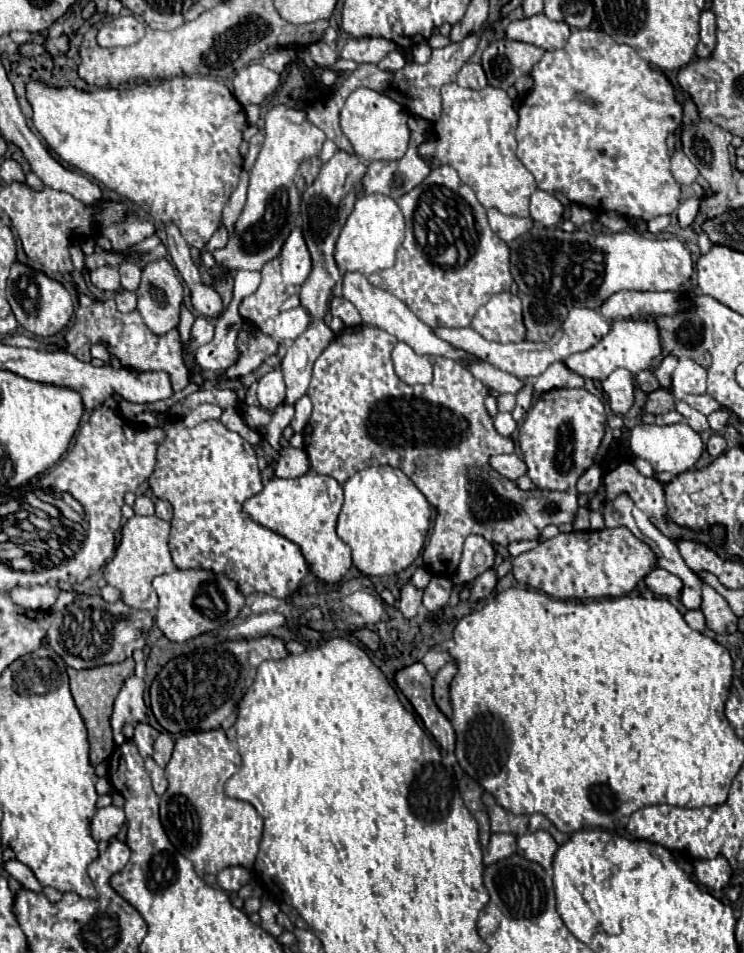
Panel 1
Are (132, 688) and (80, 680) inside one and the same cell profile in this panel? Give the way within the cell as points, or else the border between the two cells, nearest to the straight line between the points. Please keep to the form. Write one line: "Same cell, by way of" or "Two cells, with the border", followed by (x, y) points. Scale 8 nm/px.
Two cells, with the border (114, 740), (110, 724), (114, 702), (125, 679), (136, 673)

